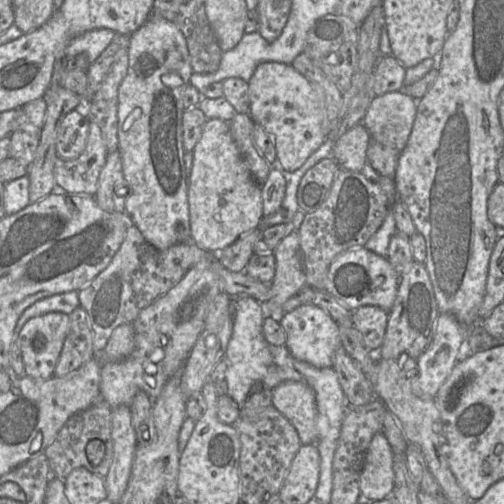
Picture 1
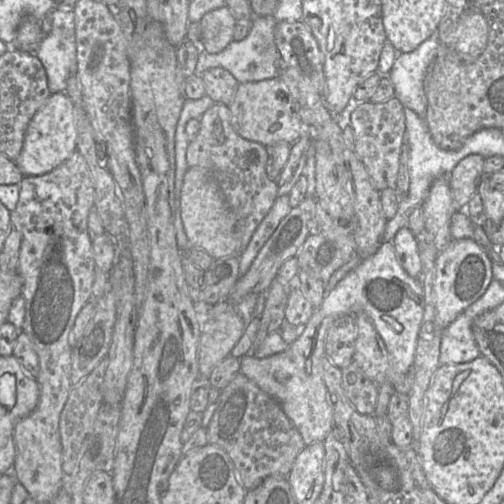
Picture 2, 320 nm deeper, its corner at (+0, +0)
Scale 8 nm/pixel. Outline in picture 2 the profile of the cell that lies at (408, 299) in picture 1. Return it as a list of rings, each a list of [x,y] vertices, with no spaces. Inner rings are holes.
[[[402,228],[396,233],[391,243],[394,246],[397,260],[404,271],[409,276],[420,279],[422,264],[416,236],[408,228]]]

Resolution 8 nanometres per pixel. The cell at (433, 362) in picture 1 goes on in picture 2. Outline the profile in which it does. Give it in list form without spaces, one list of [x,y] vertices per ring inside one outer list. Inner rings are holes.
[[[472,239],[453,240],[439,252],[435,264],[435,316],[441,328],[446,329],[470,305],[475,303],[494,280],[491,259]]]

